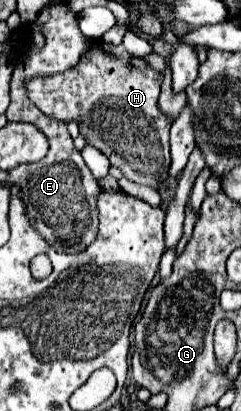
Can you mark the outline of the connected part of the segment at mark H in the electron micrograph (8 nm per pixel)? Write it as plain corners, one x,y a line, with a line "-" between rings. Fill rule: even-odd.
96,41
96,45
90,43
82,53
80,65
52,77
36,77
26,83
26,89
42,113
64,123
78,121
86,143
102,151
110,159
110,165
120,167
126,179
162,191
166,189
164,183
170,169
168,131
172,119
158,107
162,73
154,71
146,59
142,65
138,63
140,59
128,55
122,45
114,47
106,41
-
116,143
128,143
132,161
116,161

